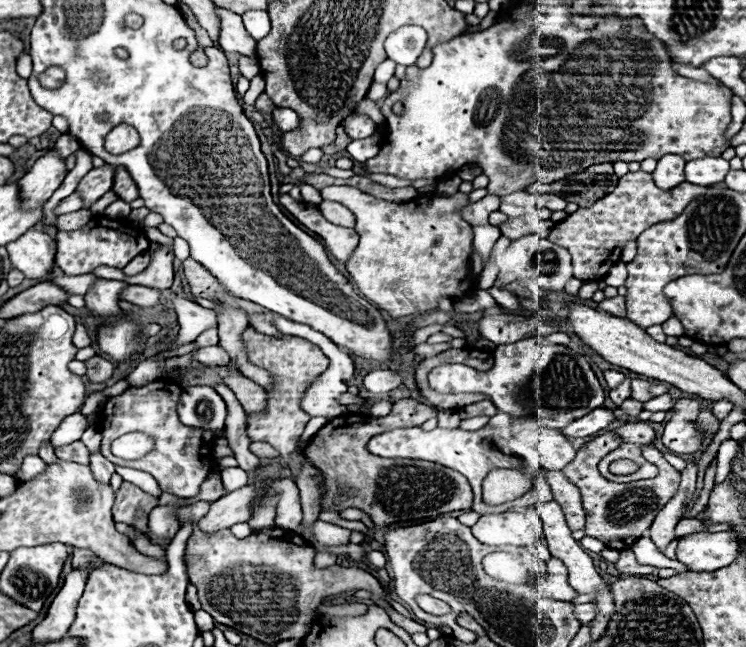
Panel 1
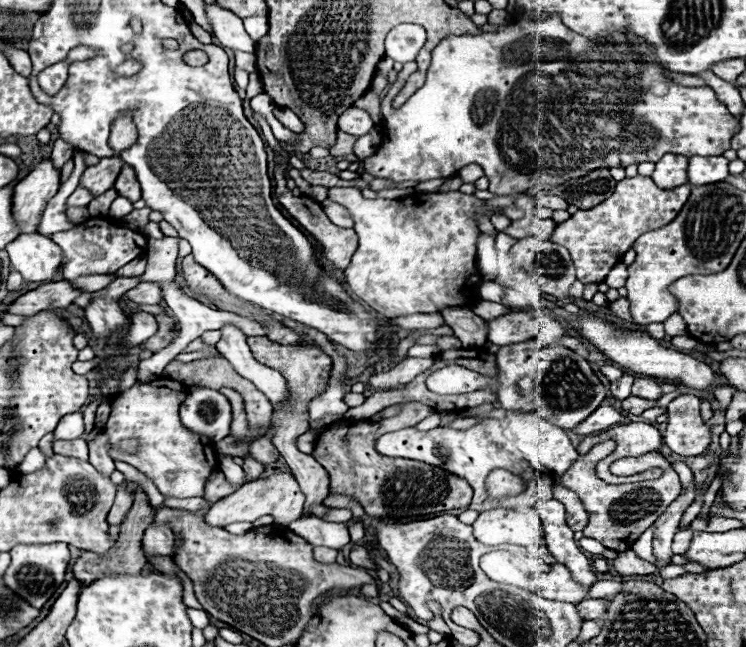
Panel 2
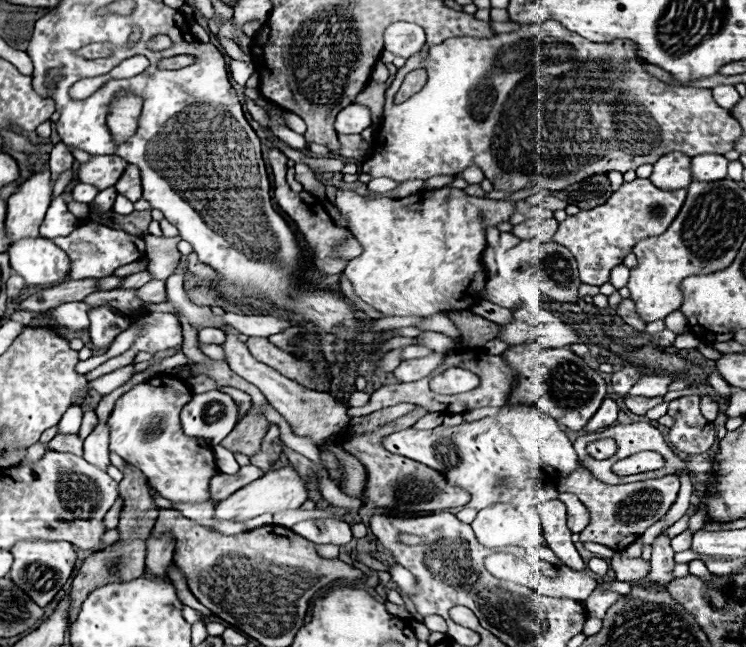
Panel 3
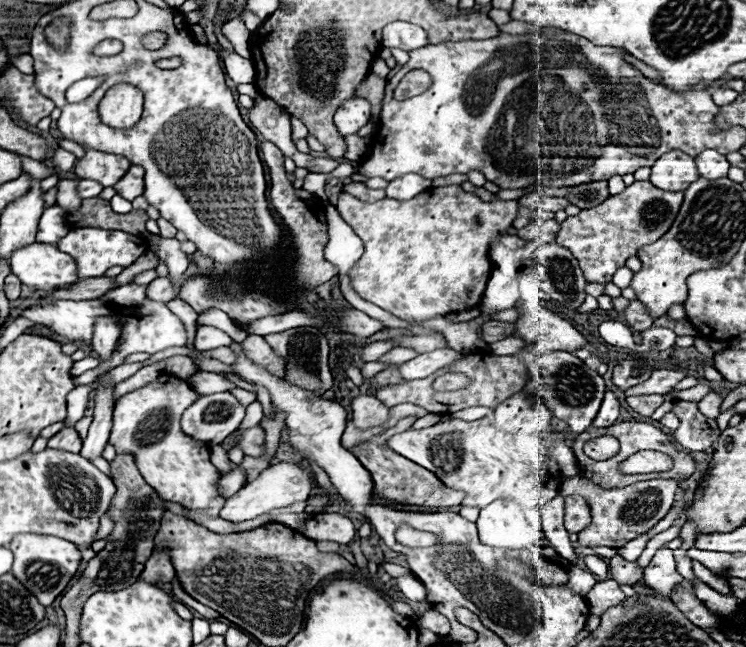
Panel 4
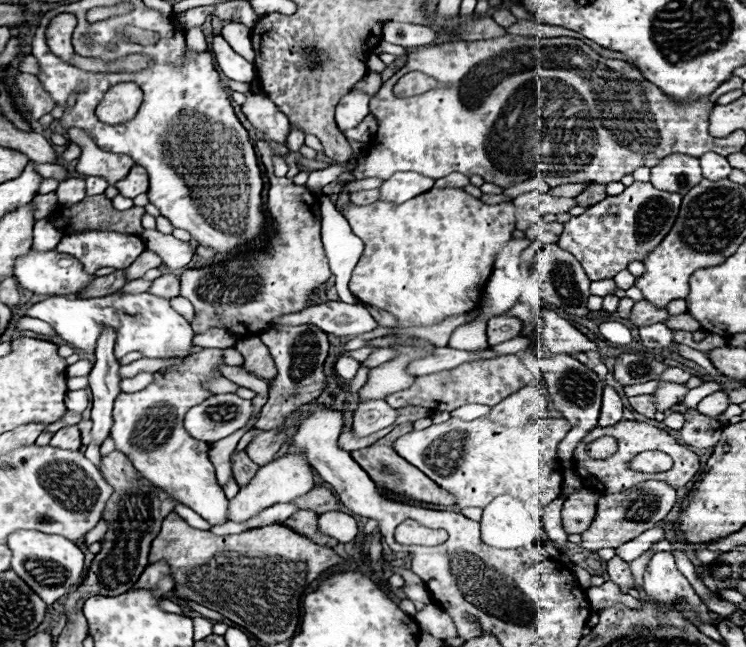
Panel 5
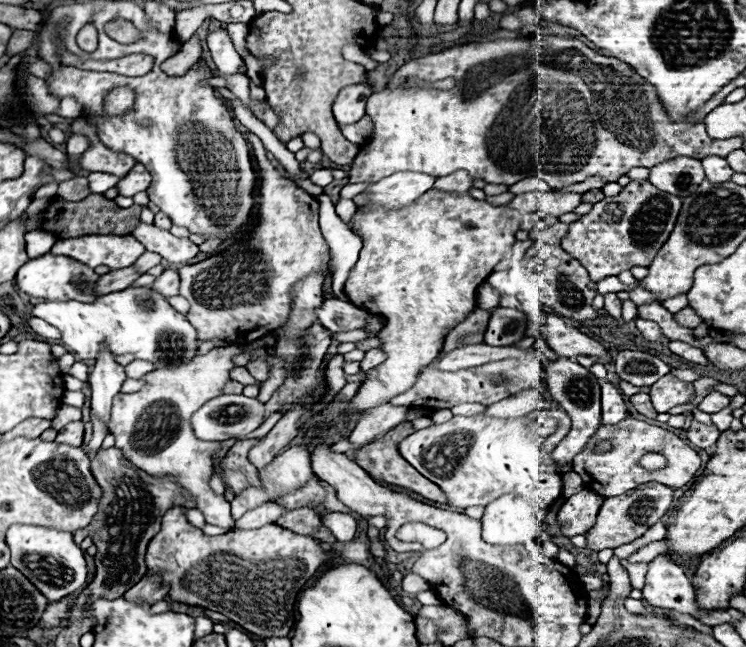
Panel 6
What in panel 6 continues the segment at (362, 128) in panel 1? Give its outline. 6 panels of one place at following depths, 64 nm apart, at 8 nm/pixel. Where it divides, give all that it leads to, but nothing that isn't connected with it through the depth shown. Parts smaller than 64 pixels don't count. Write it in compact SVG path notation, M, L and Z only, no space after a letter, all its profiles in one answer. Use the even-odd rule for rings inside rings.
M352 84L348 88L342 88L340 94L334 100L334 118L340 126L354 124L366 114L366 100L372 94L370 88L364 84Z

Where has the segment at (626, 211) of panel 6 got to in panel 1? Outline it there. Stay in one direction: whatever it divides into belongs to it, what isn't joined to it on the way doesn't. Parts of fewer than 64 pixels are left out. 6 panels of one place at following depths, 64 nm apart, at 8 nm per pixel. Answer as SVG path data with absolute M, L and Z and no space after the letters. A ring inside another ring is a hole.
M628 172L618 180L618 186L612 194L606 194L588 208L578 208L574 214L566 216L560 224L556 224L548 234L548 240L566 248L572 254L574 278L580 278L582 282L602 280L612 264L620 260L624 242L638 238L640 232L650 228L652 224L676 218L694 198L702 196L706 190L708 188L696 188L688 182L682 182L678 188L664 192L654 184L648 172Z

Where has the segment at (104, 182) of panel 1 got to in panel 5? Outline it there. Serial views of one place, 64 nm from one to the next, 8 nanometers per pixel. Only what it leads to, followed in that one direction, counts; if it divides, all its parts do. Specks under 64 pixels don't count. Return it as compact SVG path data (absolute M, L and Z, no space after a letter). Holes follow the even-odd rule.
M72 130L68 132L68 136L72 142L76 142L82 148L82 154L76 164L76 172L82 176L100 176L110 186L114 186L134 166L132 160L128 160L128 156L116 156L112 152L96 148L96 144L92 144L92 140L88 140L82 132Z

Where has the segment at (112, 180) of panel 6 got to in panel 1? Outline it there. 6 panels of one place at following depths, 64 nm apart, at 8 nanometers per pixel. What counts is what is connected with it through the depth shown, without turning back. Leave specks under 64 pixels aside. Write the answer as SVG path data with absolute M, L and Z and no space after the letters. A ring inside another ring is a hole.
M74 192L72 196L64 198L64 200L54 208L54 214L56 214L56 216L60 216L60 214L70 214L70 212L76 212L76 210L80 210L80 208L82 208L82 200L80 200L80 196L76 196L76 192Z

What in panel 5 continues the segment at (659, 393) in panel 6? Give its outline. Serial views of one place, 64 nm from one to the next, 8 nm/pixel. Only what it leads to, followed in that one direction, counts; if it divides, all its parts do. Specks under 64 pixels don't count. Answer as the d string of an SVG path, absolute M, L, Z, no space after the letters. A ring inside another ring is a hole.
M660 386L653 394L656 401L657 411L666 411L671 409L674 404L682 403L684 394L686 394L688 390L688 388Z

